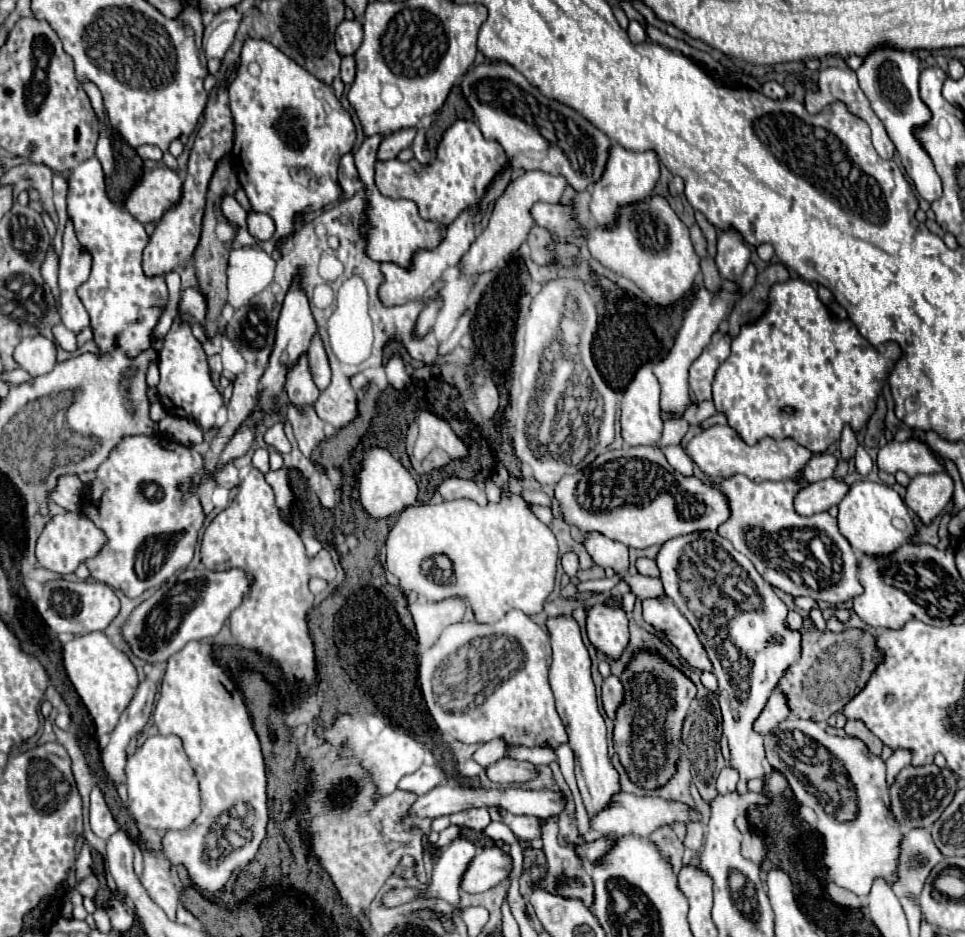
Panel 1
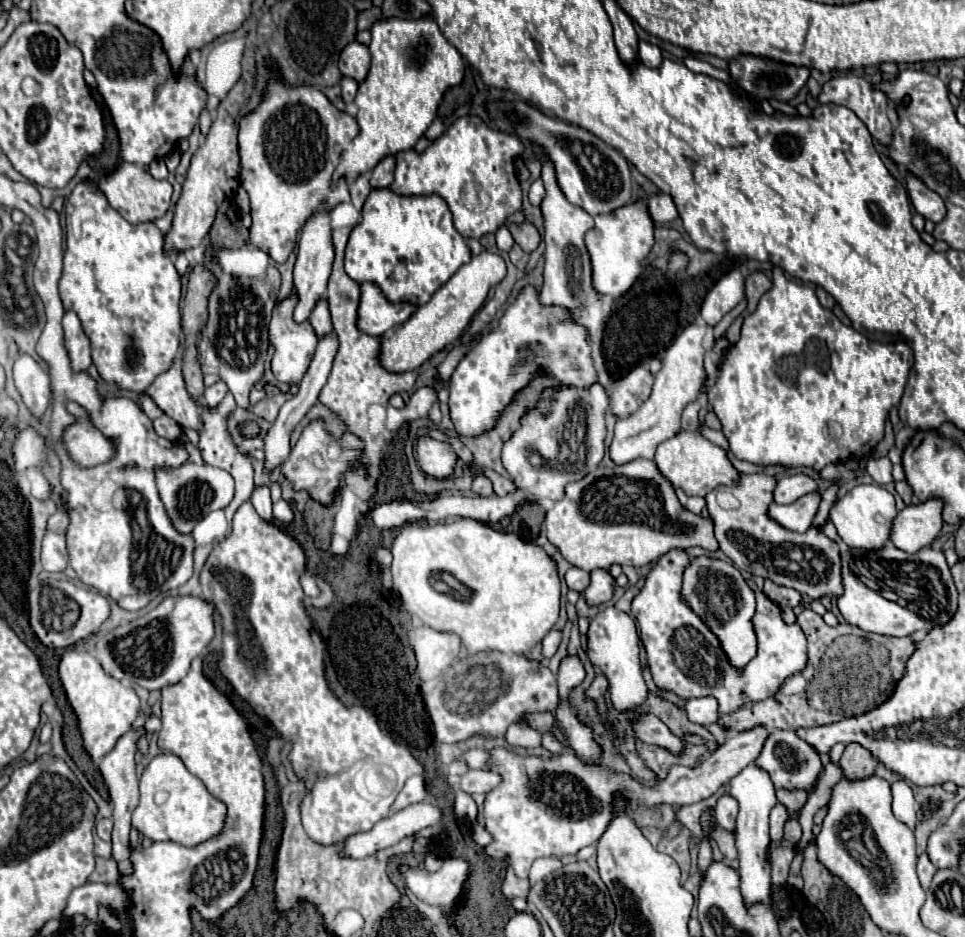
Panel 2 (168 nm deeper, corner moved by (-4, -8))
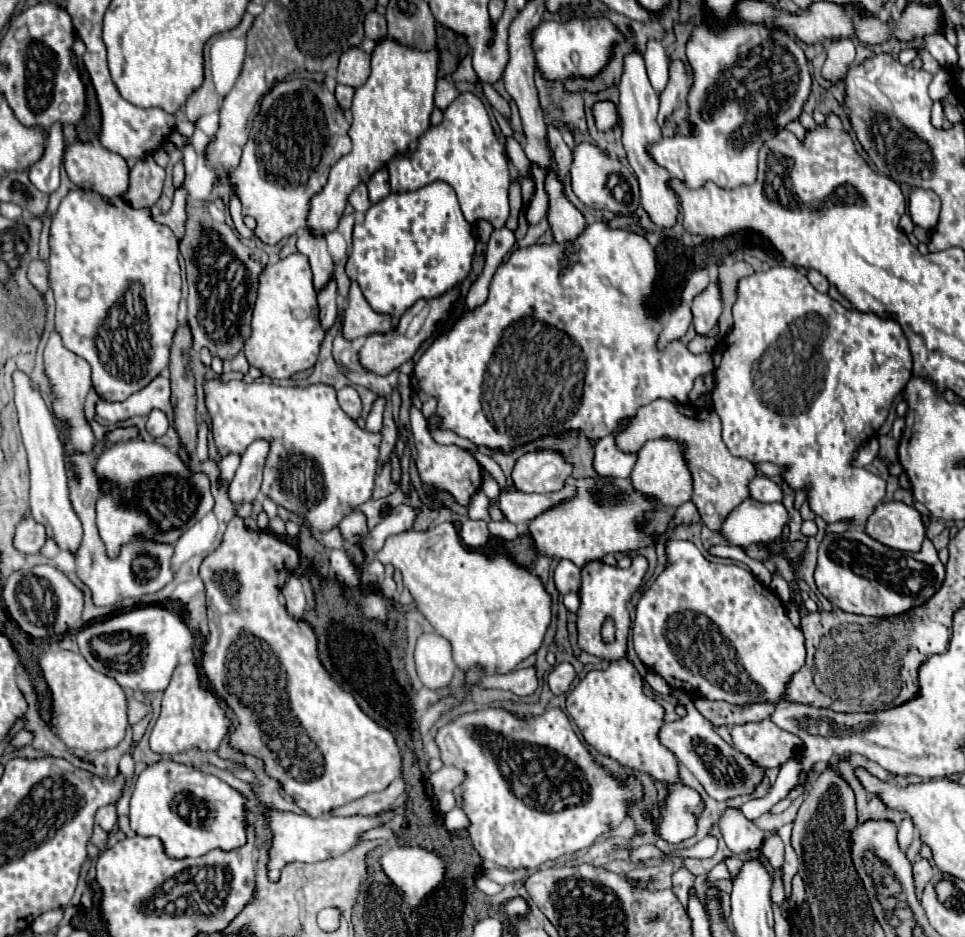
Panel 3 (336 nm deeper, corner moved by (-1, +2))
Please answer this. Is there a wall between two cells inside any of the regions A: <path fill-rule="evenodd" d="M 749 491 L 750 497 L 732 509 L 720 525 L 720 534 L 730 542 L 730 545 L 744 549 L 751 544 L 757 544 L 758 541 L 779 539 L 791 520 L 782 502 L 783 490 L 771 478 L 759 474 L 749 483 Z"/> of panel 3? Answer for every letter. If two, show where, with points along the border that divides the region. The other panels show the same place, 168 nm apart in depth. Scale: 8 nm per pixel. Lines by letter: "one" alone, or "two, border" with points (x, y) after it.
A: two, border (749, 497), (759, 502), (781, 502)

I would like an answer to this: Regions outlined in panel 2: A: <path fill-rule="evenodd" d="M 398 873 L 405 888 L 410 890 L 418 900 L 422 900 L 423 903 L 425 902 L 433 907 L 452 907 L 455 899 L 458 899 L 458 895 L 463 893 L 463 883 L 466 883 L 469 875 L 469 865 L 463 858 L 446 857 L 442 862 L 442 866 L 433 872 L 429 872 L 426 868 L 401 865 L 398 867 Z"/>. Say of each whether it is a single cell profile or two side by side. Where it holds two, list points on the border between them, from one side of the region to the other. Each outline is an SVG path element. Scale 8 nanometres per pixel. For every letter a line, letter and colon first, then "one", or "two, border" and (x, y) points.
A: one

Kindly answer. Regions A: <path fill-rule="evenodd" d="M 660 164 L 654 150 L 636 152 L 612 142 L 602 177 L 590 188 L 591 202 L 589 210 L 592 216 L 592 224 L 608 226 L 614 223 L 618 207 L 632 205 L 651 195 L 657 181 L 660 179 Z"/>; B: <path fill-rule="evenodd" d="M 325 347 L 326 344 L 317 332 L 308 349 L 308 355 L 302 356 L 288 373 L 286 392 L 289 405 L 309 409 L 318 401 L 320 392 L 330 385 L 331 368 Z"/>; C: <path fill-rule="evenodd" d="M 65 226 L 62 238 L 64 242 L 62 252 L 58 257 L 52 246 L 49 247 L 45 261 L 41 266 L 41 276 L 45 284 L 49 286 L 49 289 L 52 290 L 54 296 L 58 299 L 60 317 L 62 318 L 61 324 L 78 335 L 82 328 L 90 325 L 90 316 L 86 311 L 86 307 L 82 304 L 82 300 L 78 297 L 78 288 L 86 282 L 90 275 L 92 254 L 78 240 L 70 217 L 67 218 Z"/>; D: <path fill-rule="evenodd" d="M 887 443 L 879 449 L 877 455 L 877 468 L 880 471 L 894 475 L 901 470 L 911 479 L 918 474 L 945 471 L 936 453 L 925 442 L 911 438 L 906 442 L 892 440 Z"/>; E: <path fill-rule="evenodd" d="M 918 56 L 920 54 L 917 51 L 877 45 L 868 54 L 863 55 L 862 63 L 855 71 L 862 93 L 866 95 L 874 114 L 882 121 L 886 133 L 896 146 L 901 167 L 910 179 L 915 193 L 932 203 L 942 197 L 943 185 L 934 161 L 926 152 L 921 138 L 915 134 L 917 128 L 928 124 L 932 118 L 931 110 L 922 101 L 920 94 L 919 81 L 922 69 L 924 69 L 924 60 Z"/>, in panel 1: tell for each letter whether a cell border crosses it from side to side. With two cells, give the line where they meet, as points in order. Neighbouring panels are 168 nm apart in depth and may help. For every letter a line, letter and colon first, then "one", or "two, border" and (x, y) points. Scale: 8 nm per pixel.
A: one
B: two, border (307, 355), (311, 379), (319, 392)
C: two, border (59, 257), (57, 271), (58, 299)
D: one
E: one

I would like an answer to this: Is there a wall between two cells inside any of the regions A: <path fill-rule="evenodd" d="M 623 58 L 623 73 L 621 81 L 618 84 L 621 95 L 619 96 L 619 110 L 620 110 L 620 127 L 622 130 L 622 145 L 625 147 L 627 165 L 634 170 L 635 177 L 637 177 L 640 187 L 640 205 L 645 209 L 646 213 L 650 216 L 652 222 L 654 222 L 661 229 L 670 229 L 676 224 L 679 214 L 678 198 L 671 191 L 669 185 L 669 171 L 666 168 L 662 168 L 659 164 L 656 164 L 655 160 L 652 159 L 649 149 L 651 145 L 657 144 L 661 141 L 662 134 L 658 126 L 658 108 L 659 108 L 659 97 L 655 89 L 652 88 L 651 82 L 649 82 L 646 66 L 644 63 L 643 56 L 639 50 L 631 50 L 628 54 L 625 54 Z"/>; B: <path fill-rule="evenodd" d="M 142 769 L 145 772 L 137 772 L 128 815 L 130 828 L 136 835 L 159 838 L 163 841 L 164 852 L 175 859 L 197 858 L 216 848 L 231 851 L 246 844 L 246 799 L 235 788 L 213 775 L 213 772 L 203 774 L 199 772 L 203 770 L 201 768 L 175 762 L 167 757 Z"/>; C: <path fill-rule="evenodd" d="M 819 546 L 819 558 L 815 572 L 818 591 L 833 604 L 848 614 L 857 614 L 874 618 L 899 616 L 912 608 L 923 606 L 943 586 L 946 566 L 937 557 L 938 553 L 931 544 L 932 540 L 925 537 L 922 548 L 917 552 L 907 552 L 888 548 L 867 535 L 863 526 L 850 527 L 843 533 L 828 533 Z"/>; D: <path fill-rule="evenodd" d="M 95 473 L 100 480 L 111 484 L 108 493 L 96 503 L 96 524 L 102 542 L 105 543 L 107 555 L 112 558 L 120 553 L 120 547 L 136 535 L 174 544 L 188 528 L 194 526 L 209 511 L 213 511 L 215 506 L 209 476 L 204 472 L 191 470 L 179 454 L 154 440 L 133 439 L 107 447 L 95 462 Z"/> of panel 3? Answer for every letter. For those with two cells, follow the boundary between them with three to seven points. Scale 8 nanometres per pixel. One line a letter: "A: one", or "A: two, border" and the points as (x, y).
A: one
B: one
C: one
D: one

